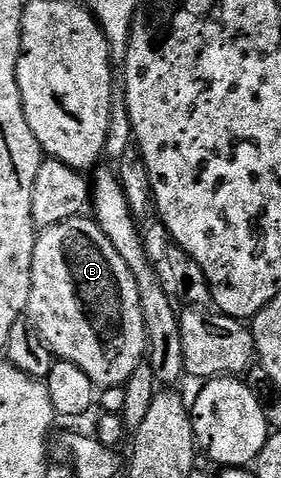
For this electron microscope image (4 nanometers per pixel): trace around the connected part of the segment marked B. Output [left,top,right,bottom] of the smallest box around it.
[27,217,147,389]

